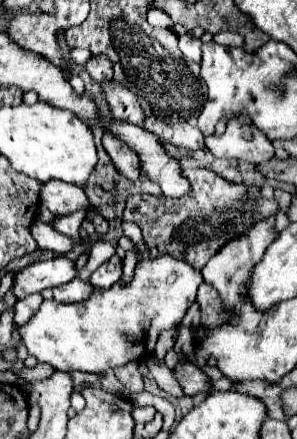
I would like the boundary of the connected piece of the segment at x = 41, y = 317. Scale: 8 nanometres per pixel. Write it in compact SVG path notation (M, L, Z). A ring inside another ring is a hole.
M123 223L123 235L139 245L143 253L143 261L137 265L129 285L115 283L113 289L101 289L101 293L93 291L87 301L71 305L43 301L25 325L17 325L27 353L33 355L37 363L47 363L57 371L101 373L151 355L159 331L181 323L203 283L201 271L185 265L185 261L173 261L173 257L149 261L149 251L141 241L141 231L133 223Z

